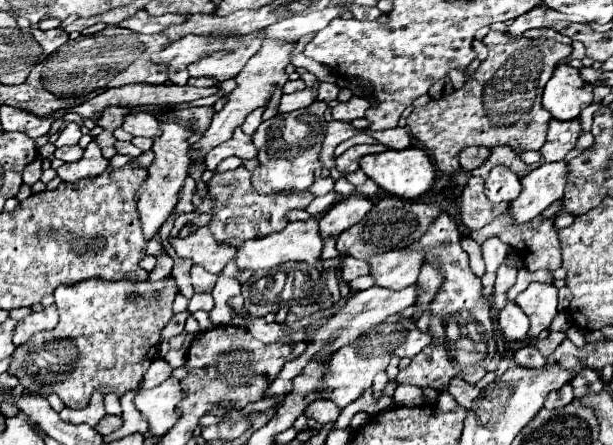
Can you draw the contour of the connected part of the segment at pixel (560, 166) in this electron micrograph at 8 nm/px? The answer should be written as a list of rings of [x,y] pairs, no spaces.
[[[561,160],[553,164],[543,164],[531,174],[527,174],[521,184],[523,190],[509,210],[517,224],[533,220],[547,206],[551,206],[563,196],[567,184],[567,162]]]

